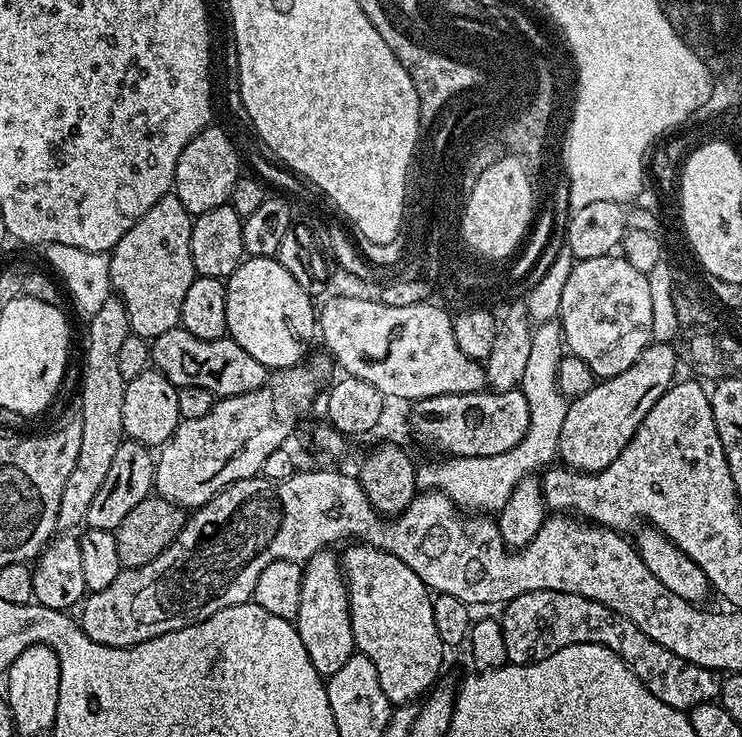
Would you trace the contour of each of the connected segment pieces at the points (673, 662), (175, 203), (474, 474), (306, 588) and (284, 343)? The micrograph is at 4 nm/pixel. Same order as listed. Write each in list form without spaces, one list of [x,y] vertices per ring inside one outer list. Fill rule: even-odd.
[[[534,590],[530,594],[522,594],[514,598],[509,604],[503,605],[504,616],[499,617],[502,626],[502,634],[506,638],[506,654],[513,664],[533,664],[542,658],[550,658],[558,650],[562,650],[571,644],[601,644],[609,648],[614,654],[621,656],[634,670],[634,674],[654,694],[654,698],[662,698],[670,706],[681,710],[690,710],[696,705],[711,703],[719,697],[719,675],[709,668],[691,664],[684,658],[678,658],[678,654],[666,650],[666,646],[658,646],[630,618],[594,602],[590,598],[582,598],[578,594],[566,594],[565,592],[551,592],[550,590]]]
[[[175,194],[163,196],[112,248],[108,258],[112,291],[126,306],[132,332],[137,336],[155,338],[180,324],[186,290],[197,277],[190,254],[193,219]]]
[[[559,392],[556,414],[540,414],[540,430],[527,429],[518,446],[514,446],[514,450],[506,450],[506,454],[444,458],[441,464],[421,463],[416,469],[417,485],[424,490],[445,492],[461,510],[475,510],[480,514],[499,513],[500,508],[506,506],[506,498],[510,498],[510,490],[514,490],[522,478],[551,465],[557,459],[560,431],[562,422],[566,422],[569,403],[569,397]]]
[[[335,551],[316,552],[302,564],[302,598],[298,602],[296,629],[314,662],[314,670],[325,678],[338,674],[356,652],[354,630],[348,609],[348,585],[342,575],[342,560]]]
[[[254,256],[245,259],[231,276],[227,277],[226,287],[226,322],[228,323],[227,335],[235,340],[246,354],[258,358],[262,366],[269,370],[282,368],[295,368],[308,352],[308,347],[318,336],[318,312],[312,309],[313,297],[298,282],[294,282],[294,274],[281,266],[279,259],[271,256]]]

